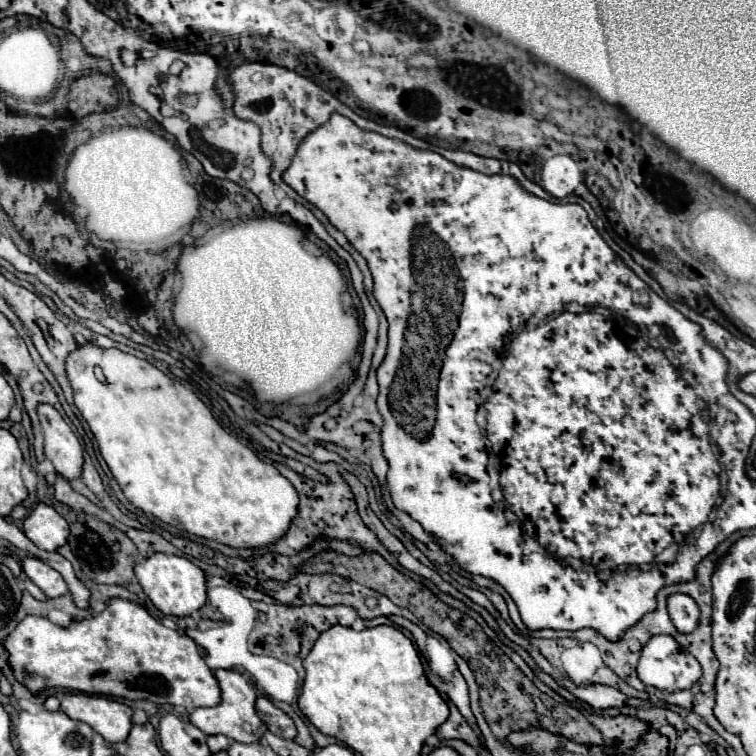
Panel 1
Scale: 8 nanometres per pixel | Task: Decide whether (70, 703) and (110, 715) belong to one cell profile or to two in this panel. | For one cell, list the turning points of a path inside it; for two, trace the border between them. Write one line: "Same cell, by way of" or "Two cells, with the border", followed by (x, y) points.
Same cell, by way of (106, 708)

